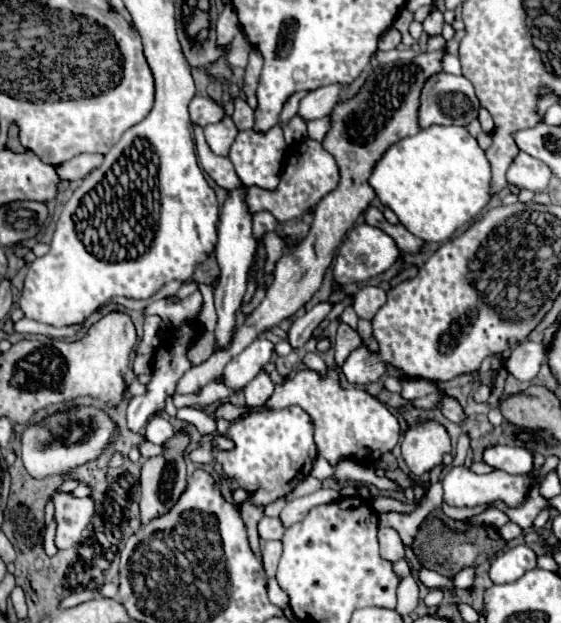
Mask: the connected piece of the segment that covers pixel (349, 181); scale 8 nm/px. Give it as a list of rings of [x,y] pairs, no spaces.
[[[445,46],[435,50],[435,52],[421,52],[413,56],[411,60],[397,60],[385,66],[371,68],[367,72],[367,80],[361,86],[361,90],[349,98],[341,100],[333,106],[329,114],[331,128],[325,134],[321,146],[335,158],[339,172],[341,172],[341,182],[339,186],[327,194],[313,212],[313,222],[309,228],[309,234],[305,240],[301,240],[297,246],[289,248],[275,264],[275,274],[273,274],[273,284],[269,286],[263,302],[247,316],[245,324],[235,332],[233,342],[225,350],[217,350],[211,354],[207,362],[201,366],[195,366],[187,370],[181,380],[177,382],[177,394],[193,394],[199,388],[203,388],[207,382],[217,380],[225,368],[225,364],[237,356],[241,350],[245,350],[261,332],[265,332],[271,326],[277,326],[281,320],[293,316],[301,306],[305,306],[311,296],[319,290],[323,276],[335,256],[337,246],[341,244],[345,232],[355,224],[359,214],[371,204],[375,198],[373,188],[369,186],[369,176],[379,162],[379,158],[385,154],[389,146],[399,142],[405,136],[417,134],[419,122],[417,122],[417,112],[419,112],[419,98],[425,82],[439,74],[441,62],[445,56]]]

